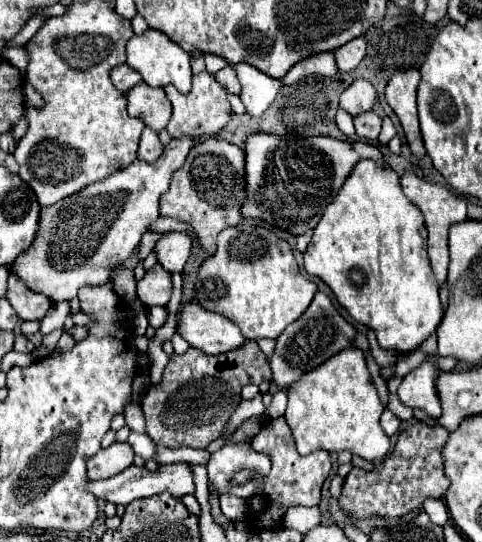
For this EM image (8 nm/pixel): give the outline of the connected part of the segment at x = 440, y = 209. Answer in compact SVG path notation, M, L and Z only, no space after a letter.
M402 174L400 176L400 184L402 184L402 190L404 194L414 200L414 204L422 210L424 214L424 220L426 220L426 249L428 258L430 258L430 264L432 264L432 270L434 270L434 276L436 280L442 284L448 276L448 230L452 224L458 224L462 220L466 220L466 198L464 196L458 196L456 192L452 192L448 186L442 186L442 184L434 184L430 180L424 180L424 178L418 178L416 174Z

